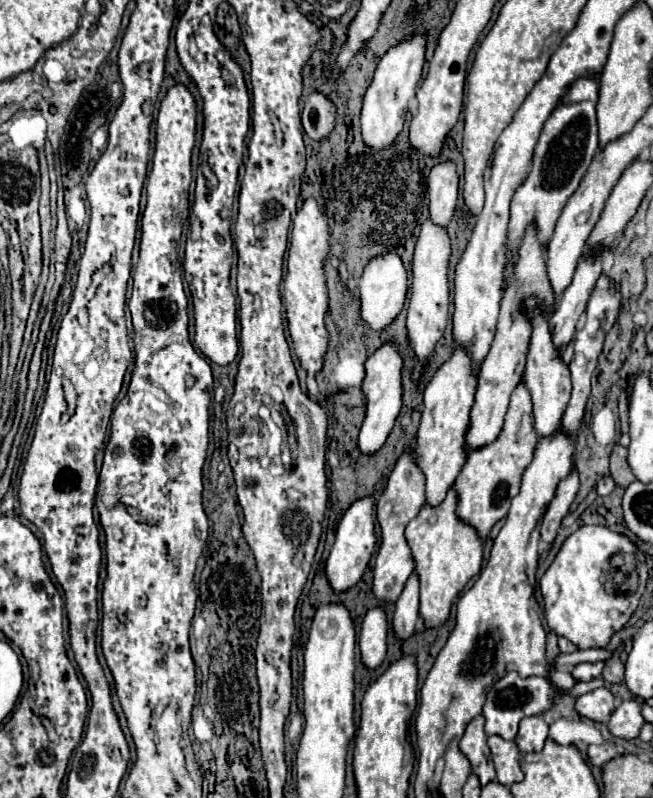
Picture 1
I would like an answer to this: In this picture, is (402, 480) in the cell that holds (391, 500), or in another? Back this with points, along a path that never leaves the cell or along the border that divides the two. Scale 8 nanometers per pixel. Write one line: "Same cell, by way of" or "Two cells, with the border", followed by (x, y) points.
Same cell, by way of (392, 491)

